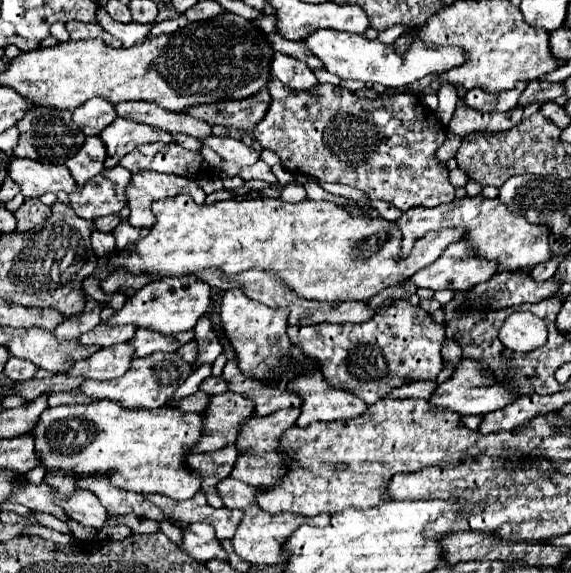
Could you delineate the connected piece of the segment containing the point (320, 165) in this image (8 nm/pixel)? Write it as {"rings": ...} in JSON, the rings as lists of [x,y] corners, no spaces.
{"rings":[[[269,78],[267,90],[271,94],[271,106],[265,118],[255,126],[255,138],[263,148],[273,150],[281,164],[295,174],[315,176],[321,182],[347,184],[363,190],[371,200],[385,200],[399,210],[415,206],[439,206],[455,198],[455,188],[449,184],[447,168],[435,160],[435,150],[445,142],[445,126],[415,94],[389,92],[377,98],[361,98],[345,88],[333,84],[317,84],[315,90],[297,92],[283,86],[279,80]]]}

